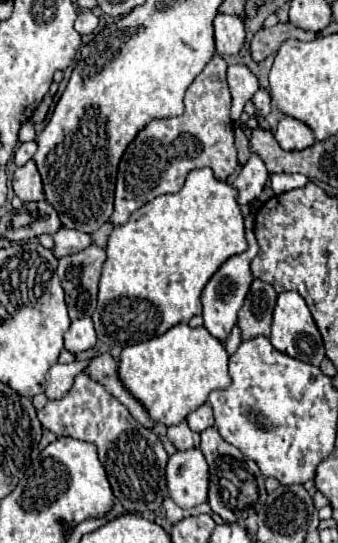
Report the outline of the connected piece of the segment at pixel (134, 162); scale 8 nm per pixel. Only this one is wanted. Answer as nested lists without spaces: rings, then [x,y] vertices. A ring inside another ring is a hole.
[[[216,54],[186,90],[186,112],[176,118],[152,120],[128,144],[116,178],[116,198],[110,222],[122,226],[130,214],[162,194],[174,194],[184,186],[190,170],[210,166],[216,178],[226,180],[238,166],[234,146],[234,124],[230,118],[232,96],[226,82],[226,62]]]

